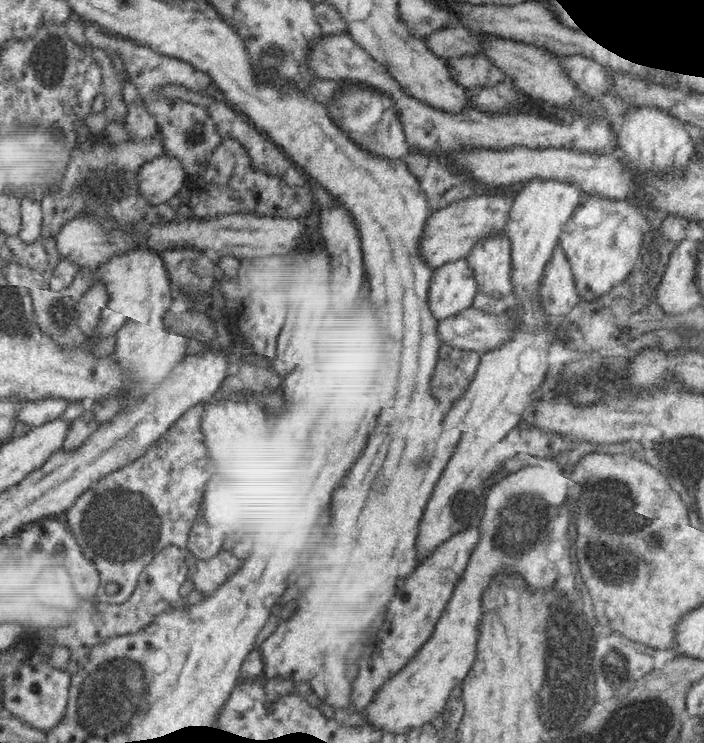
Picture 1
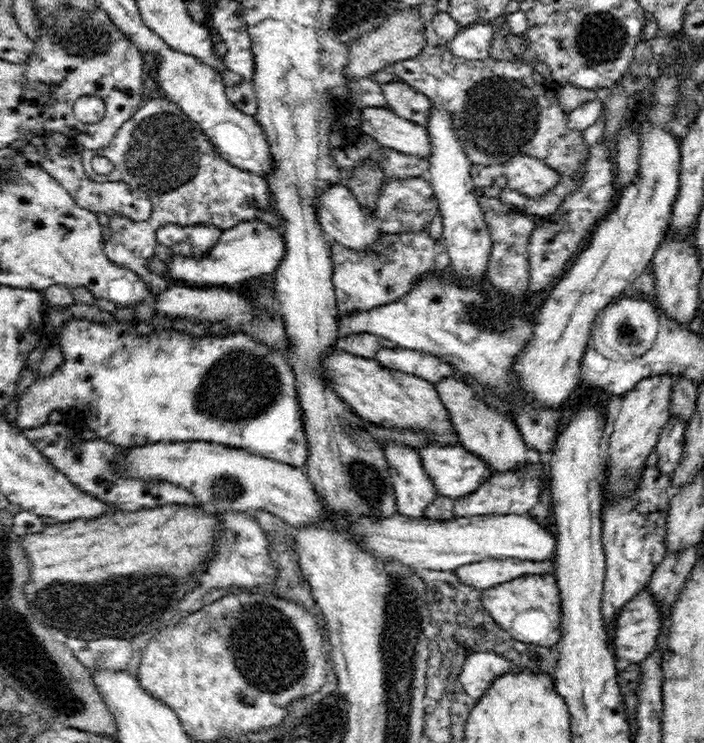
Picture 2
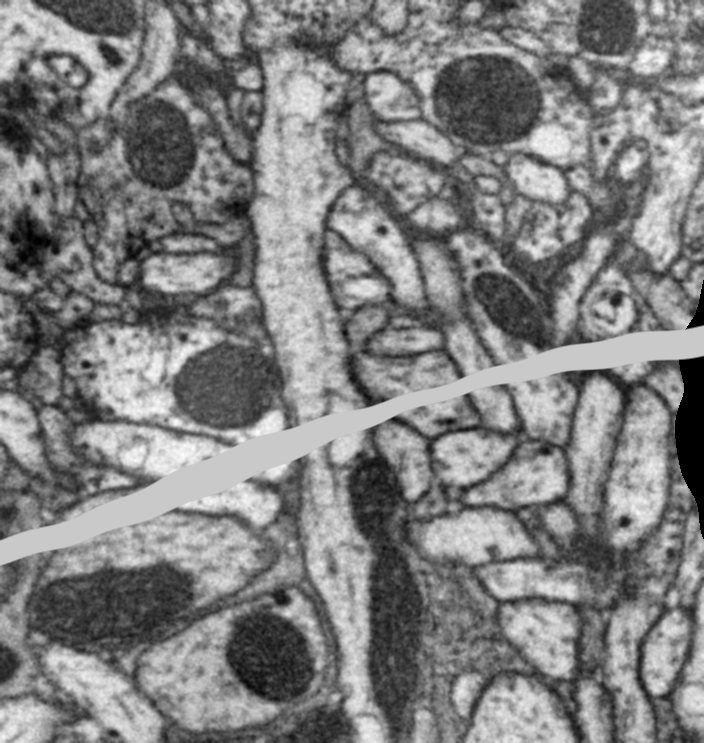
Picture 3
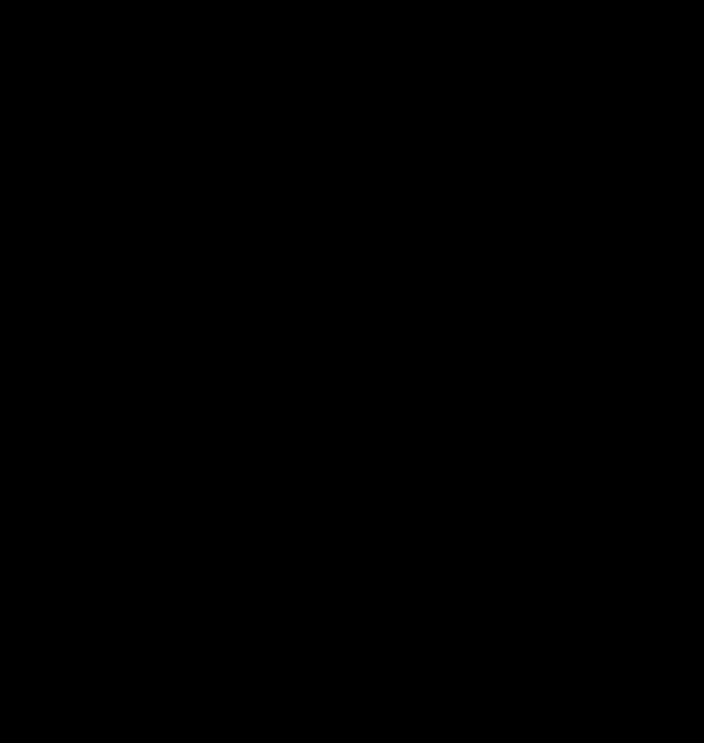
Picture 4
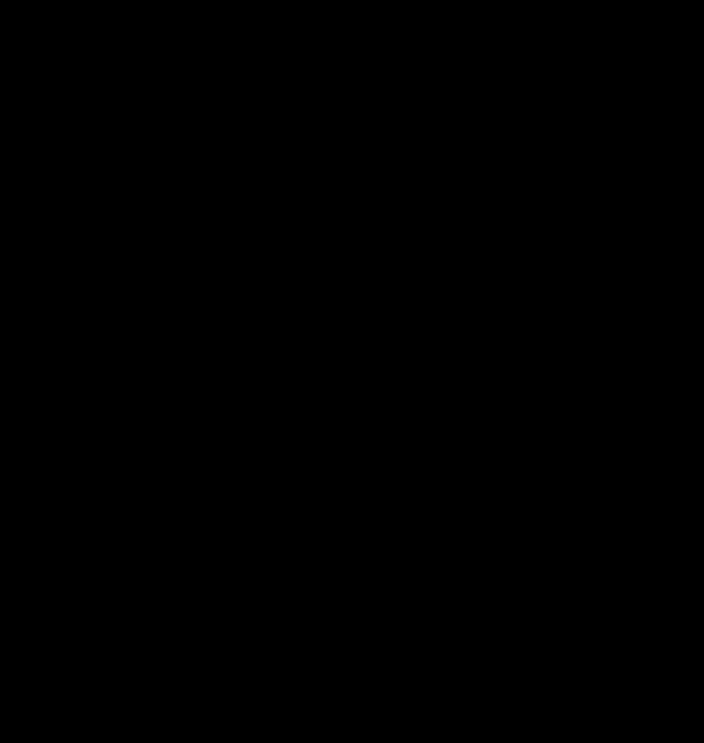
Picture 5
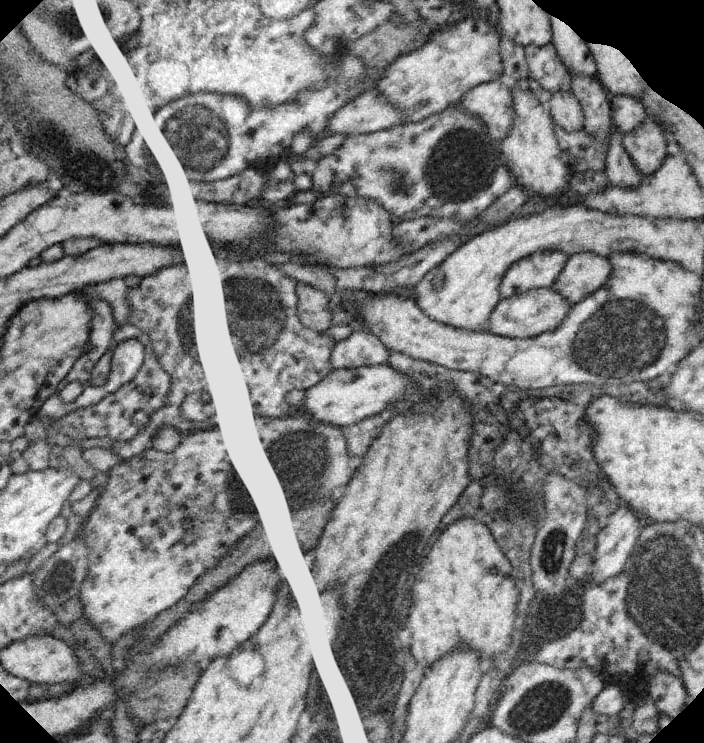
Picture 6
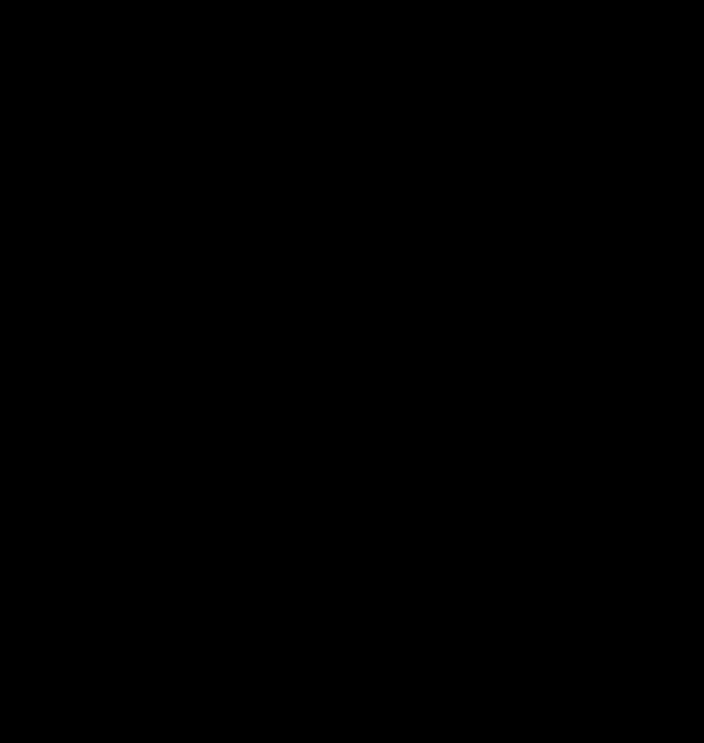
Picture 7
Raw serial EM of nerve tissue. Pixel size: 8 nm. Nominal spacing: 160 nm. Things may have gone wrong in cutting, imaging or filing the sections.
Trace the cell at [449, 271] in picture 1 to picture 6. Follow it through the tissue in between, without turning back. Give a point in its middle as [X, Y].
[531, 312]

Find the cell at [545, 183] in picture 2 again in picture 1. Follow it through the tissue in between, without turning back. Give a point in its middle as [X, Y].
[162, 177]

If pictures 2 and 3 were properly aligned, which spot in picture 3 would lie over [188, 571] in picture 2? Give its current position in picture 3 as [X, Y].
[192, 587]

